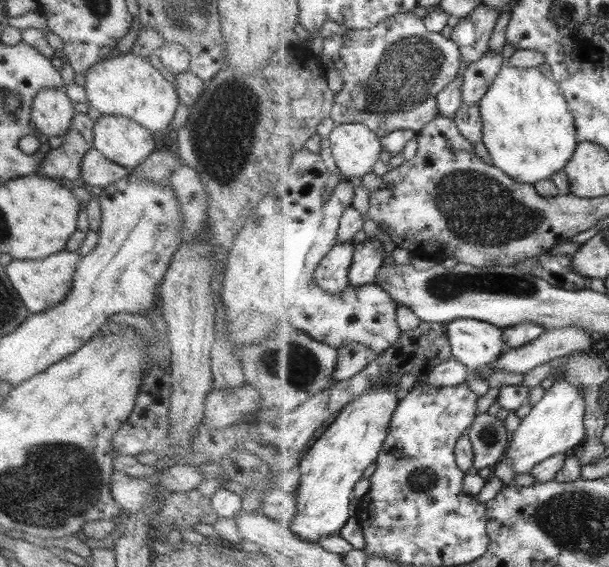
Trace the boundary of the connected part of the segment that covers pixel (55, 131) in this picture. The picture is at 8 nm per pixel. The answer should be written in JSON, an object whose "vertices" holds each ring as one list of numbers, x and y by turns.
{"vertices":[[64,88,42,89,32,102,31,118,38,130,50,136,64,135,76,113]]}

